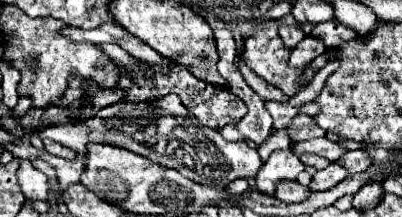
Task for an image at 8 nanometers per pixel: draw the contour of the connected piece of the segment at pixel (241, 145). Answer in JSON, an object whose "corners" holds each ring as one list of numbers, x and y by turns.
{"corners":[[173,93,165,95,159,101,115,103,99,109,97,117,91,117,89,121,81,121,77,125,51,125,35,131,33,135,37,135,39,139,57,141,79,155,87,155,89,143,115,145,133,151,141,157,147,157,163,167,177,169,183,177,191,181,217,187,227,187,227,183,231,183,237,177,243,179,255,177,257,171,263,167,257,149,251,149,245,141,229,143,221,137,217,129,199,125,199,121,187,111,181,99]]}

